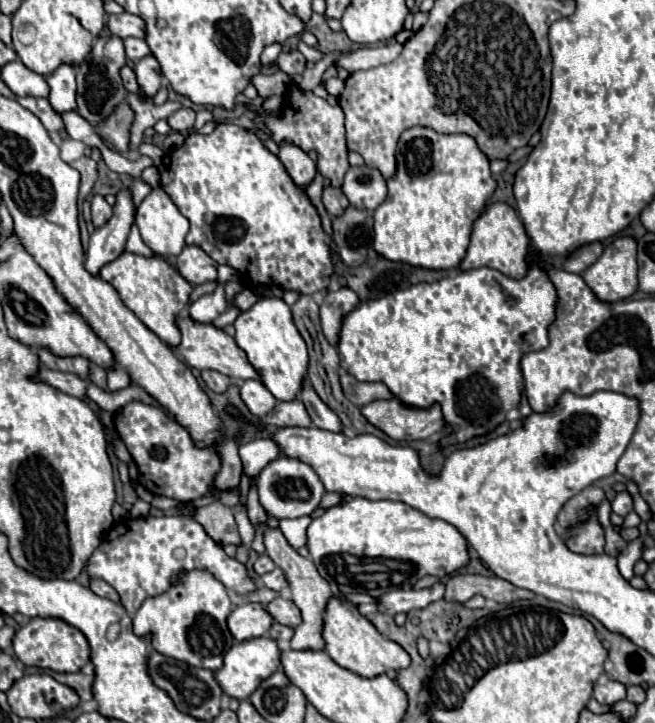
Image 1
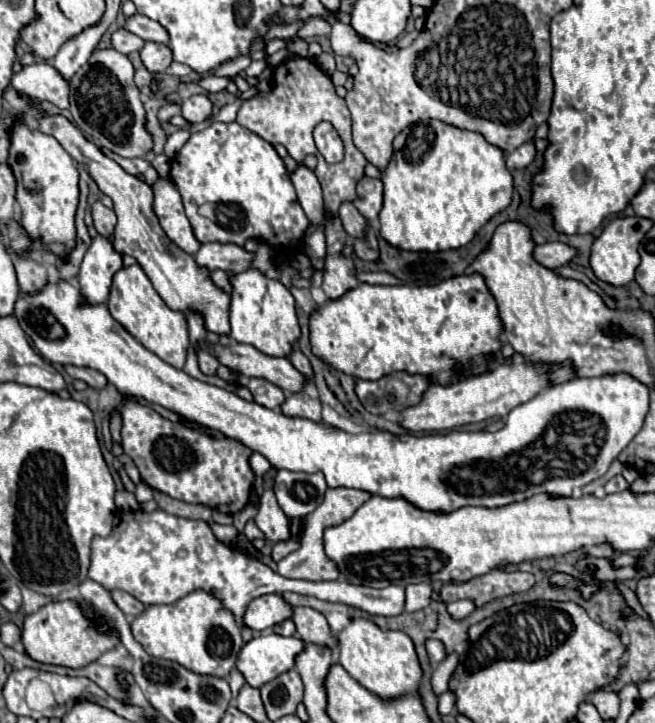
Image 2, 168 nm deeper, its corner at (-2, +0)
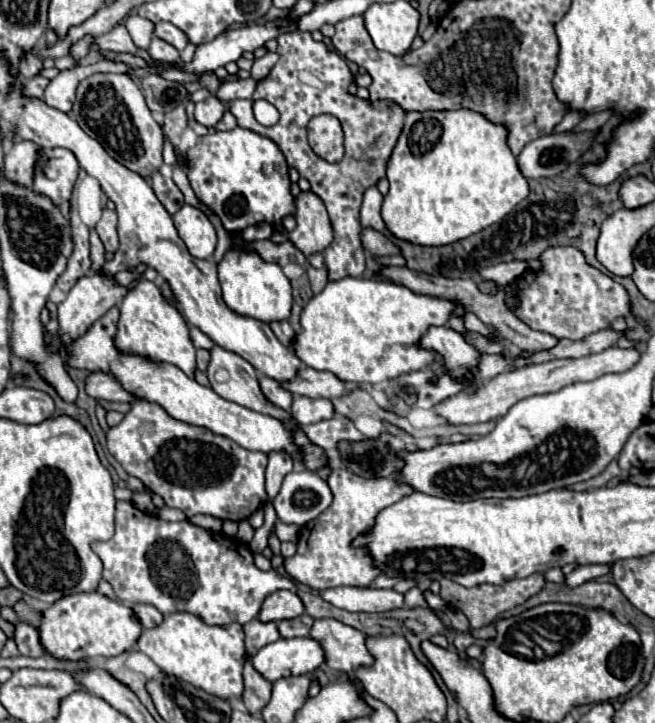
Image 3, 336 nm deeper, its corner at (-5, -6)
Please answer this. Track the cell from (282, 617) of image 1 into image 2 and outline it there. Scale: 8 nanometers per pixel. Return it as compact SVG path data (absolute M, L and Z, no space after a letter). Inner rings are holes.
M293 607L291 621L295 623L299 635L307 643L337 647L337 637L333 635L327 619L323 613L311 609L311 607Z

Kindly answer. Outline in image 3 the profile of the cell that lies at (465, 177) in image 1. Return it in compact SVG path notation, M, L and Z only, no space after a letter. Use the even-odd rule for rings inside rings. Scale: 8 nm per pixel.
M470 109L456 111L410 111L404 129L388 161L390 191L384 197L382 219L398 237L416 245L446 245L466 239L492 223L504 219L520 201L528 197L528 181L518 171L518 163L506 145L508 127L490 123L482 113Z

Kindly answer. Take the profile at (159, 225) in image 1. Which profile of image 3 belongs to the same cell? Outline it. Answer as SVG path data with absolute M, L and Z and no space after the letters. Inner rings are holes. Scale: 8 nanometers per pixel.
M184 205L172 219L188 251L194 257L210 259L214 255L214 249L218 243L216 231L214 231L214 225L208 221L208 217L200 209L192 205Z

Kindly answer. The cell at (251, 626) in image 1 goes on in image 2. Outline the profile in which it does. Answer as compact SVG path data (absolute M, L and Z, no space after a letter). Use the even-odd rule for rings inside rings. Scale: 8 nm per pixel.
M263 595L249 603L243 625L253 631L265 631L273 629L277 623L291 617L291 607L283 601L281 595Z

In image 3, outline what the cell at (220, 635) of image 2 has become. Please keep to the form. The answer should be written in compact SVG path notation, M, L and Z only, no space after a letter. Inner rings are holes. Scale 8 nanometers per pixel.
M172 613L164 623L154 629L144 629L138 647L146 653L166 675L174 675L210 695L232 701L240 699L244 691L242 665L244 665L244 631L242 625L210 627L190 613Z

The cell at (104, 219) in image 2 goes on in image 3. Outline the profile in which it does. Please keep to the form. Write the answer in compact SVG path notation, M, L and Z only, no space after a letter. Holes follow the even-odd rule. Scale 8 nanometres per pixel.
M110 209L102 211L102 219L96 223L96 233L104 243L104 249L114 253L118 249L118 233L116 233L116 213Z

